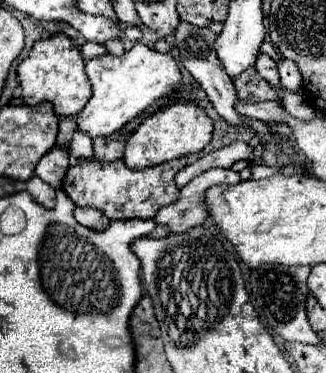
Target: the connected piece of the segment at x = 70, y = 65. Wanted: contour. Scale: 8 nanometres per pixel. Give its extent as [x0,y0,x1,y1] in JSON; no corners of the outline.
[18,33,92,117]

